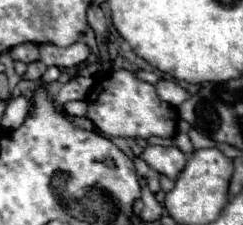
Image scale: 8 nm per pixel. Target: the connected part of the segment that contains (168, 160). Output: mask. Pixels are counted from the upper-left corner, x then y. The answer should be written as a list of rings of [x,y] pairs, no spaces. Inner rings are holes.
[[[148,145],[142,153],[142,159],[156,169],[158,173],[164,173],[170,179],[176,179],[182,167],[186,165],[186,155],[178,147],[158,147],[158,145]]]

